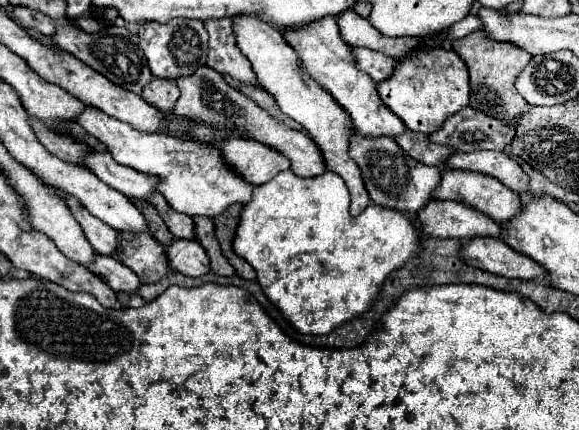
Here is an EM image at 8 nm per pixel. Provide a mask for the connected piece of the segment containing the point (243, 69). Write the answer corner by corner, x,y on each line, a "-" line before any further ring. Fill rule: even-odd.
232,18
209,19
206,21
206,31
210,35
206,63
222,75
230,75
240,83
260,87
256,81
256,73
250,67
250,61
236,45

